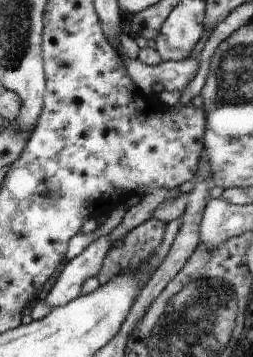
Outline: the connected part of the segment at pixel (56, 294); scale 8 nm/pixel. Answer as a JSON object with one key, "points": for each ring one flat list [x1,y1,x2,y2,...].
{"points":[[110,234,102,235,91,242,78,256,67,262,44,302,51,308,59,307,80,296,84,282,100,272,109,254,111,249,109,236]]}

